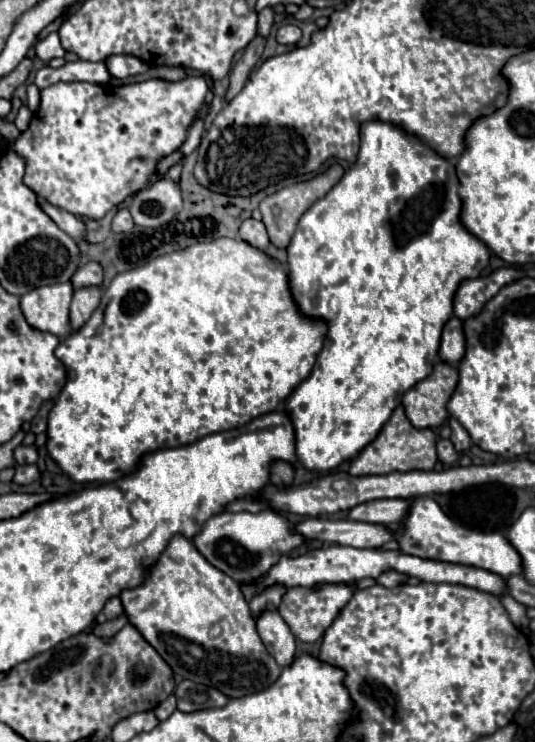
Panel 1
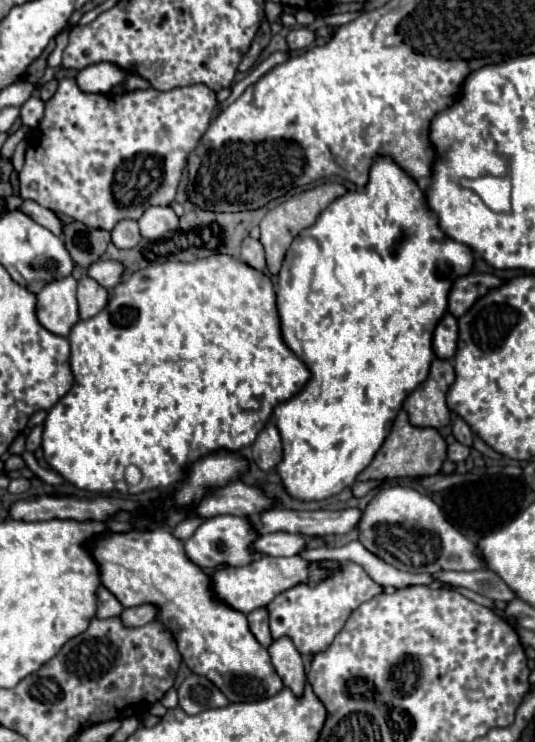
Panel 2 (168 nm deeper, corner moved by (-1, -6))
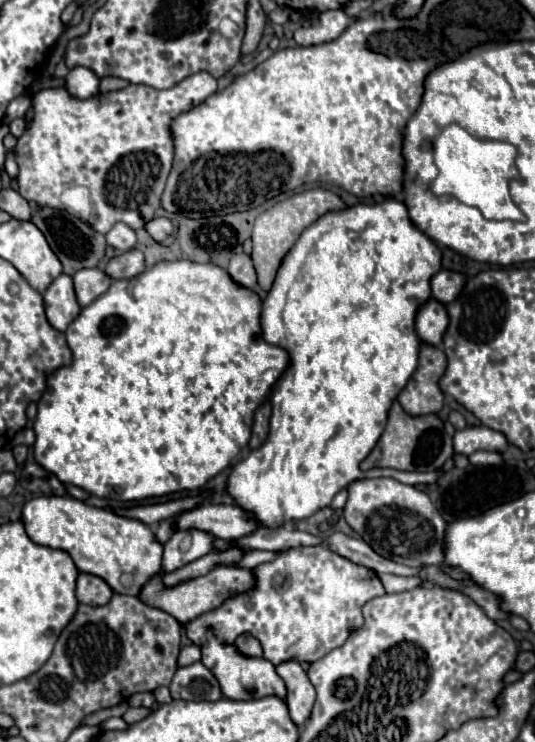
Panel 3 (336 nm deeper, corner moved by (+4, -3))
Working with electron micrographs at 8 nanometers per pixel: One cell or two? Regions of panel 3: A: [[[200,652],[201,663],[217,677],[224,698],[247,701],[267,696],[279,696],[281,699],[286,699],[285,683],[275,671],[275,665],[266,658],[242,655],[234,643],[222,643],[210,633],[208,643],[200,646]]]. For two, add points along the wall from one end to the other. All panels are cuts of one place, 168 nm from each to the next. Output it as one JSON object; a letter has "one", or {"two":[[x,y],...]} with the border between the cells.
{"A":"one"}

